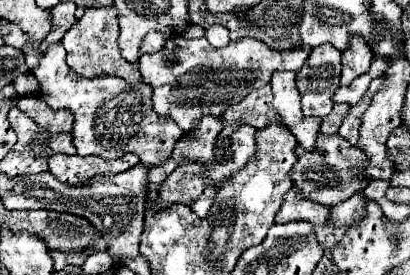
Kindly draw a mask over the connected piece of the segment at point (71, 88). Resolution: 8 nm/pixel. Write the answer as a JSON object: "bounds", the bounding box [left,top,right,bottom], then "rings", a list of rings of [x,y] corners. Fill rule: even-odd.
{"bounds":[32,43,184,165],"rings":[[[54,43],[46,49],[44,57],[40,59],[40,65],[32,73],[40,83],[40,99],[42,101],[46,101],[54,109],[70,109],[74,113],[72,135],[74,135],[74,145],[78,149],[78,155],[100,155],[104,159],[118,159],[126,153],[134,153],[140,157],[140,161],[144,165],[158,165],[158,163],[166,161],[166,157],[174,149],[174,143],[178,139],[182,139],[182,135],[184,135],[182,127],[178,127],[178,123],[174,123],[174,119],[156,115],[156,111],[152,107],[152,87],[150,85],[146,85],[144,81],[128,83],[114,75],[100,75],[100,77],[92,77],[92,79],[80,77],[66,65],[66,51],[60,43]]]}

